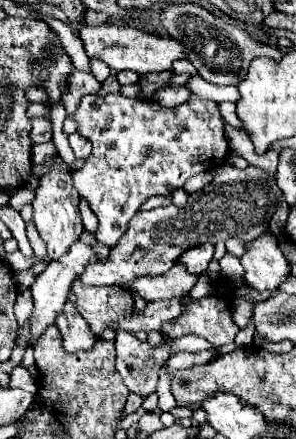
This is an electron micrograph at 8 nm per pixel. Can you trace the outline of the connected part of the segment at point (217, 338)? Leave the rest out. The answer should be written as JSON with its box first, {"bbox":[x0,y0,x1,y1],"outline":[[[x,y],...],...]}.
{"bbox":[163,297,239,347],"outline":[[[183,297],[185,311],[181,317],[165,323],[163,333],[171,339],[195,333],[205,337],[213,347],[233,343],[239,333],[237,325],[231,319],[231,299],[229,297],[201,297],[191,299]]]}

